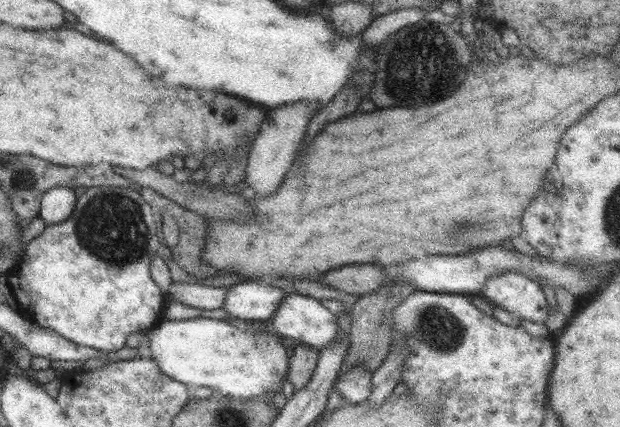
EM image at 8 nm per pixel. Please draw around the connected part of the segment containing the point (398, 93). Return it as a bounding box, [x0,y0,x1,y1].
[369,19,472,107]

